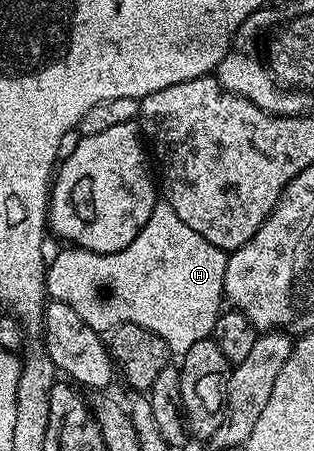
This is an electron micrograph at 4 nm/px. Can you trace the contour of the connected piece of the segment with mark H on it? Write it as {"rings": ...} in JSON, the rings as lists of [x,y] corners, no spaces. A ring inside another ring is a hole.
{"rings":[[[158,200],[151,212],[151,220],[147,220],[147,224],[141,229],[139,236],[135,236],[135,240],[131,240],[131,244],[127,244],[127,248],[123,248],[119,252],[100,254],[80,248],[64,249],[59,251],[54,258],[52,255],[51,261],[48,263],[45,272],[45,288],[48,297],[54,302],[62,302],[75,308],[75,312],[79,312],[81,319],[87,324],[91,324],[91,328],[95,328],[99,332],[109,332],[114,326],[120,326],[122,322],[139,324],[139,328],[147,328],[151,332],[155,332],[155,336],[163,339],[168,344],[170,351],[177,356],[184,356],[187,348],[199,344],[199,340],[212,335],[217,323],[217,315],[223,310],[221,302],[223,303],[225,298],[225,260],[227,254],[226,251],[215,248],[215,244],[211,244],[211,240],[203,240],[203,236],[199,236],[199,232],[195,232],[195,228],[187,228],[187,224],[183,224],[183,220],[179,220],[179,216],[175,216],[175,208],[171,208],[168,202]]]}

